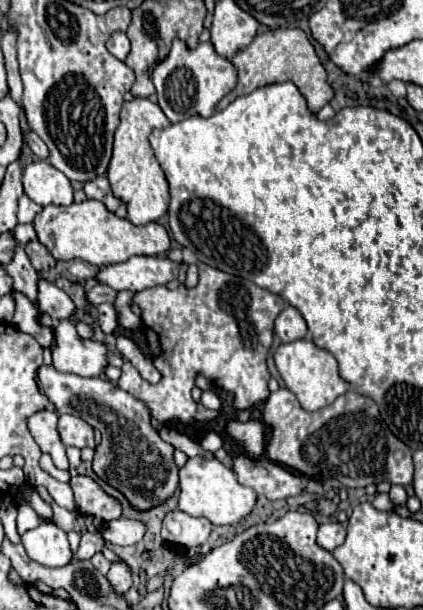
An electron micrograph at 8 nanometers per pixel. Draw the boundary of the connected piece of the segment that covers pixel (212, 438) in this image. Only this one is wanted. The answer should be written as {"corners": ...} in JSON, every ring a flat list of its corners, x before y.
{"corners":[[207,433,203,439,201,439,201,445,205,447,205,449,209,449,209,451,217,451,217,449,221,449,221,445,223,445,223,441,221,441,221,437,217,435,217,433]]}

